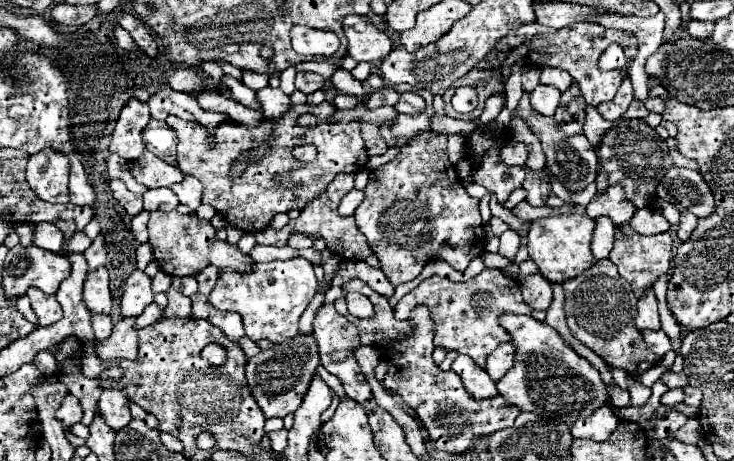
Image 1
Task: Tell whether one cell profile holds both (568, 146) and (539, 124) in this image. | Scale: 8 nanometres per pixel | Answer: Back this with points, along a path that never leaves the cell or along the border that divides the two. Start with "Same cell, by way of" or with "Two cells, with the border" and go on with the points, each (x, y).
Same cell, by way of (555, 137)

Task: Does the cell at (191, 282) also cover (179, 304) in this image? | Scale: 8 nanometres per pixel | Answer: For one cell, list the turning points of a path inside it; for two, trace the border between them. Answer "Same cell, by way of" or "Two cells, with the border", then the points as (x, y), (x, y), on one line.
Two cells, with the border (172, 286), (177, 291), (180, 291), (183, 295), (186, 295), (187, 297), (191, 298)

